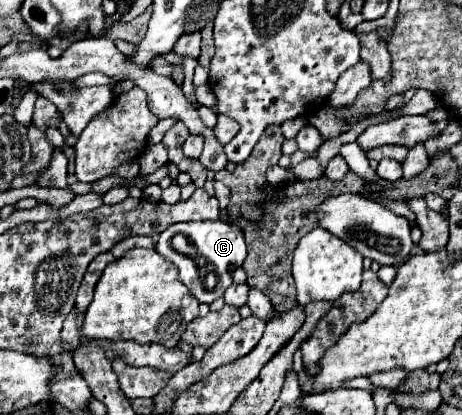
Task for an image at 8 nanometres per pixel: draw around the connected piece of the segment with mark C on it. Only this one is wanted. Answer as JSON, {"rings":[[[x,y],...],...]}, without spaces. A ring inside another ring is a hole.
{"rings":[[[216,220],[216,222],[186,222],[186,224],[176,224],[168,226],[156,242],[156,252],[164,256],[168,262],[172,262],[178,268],[178,280],[188,286],[192,296],[196,296],[198,302],[214,302],[224,294],[224,290],[232,284],[232,272],[244,262],[246,258],[246,244],[244,244],[244,234],[238,226],[232,226],[228,222]],[[174,234],[184,234],[188,242],[196,248],[196,254],[178,254],[170,240]]]}

